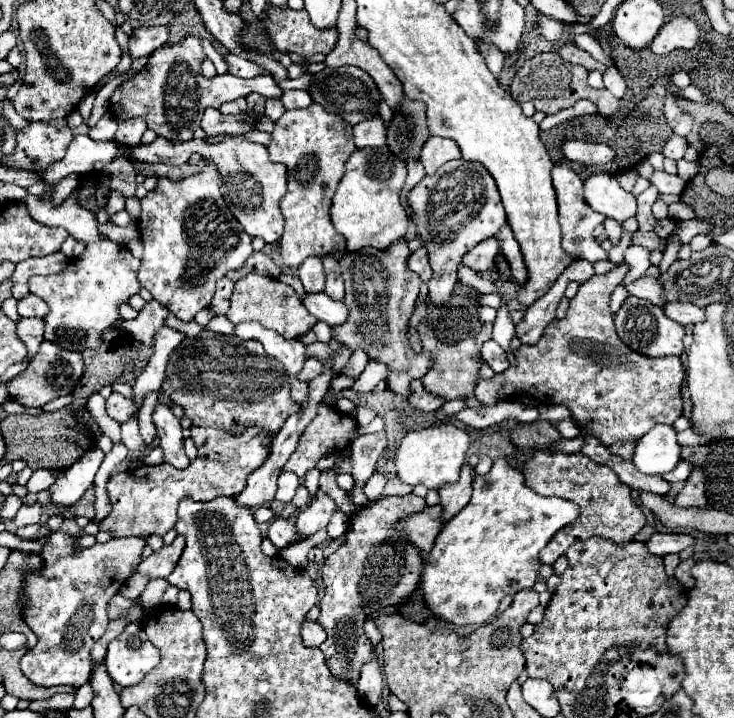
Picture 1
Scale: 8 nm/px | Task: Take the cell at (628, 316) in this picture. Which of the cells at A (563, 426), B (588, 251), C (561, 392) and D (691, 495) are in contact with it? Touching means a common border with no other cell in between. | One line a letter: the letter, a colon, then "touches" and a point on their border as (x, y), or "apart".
A: apart
B: apart
C: touches (636, 351)
D: apart

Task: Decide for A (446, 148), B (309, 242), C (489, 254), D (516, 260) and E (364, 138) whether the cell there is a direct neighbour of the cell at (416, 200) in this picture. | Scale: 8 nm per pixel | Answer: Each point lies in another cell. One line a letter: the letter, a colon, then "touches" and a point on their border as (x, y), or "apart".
A: touches (442, 165)
B: apart
C: touches (475, 245)
D: touches (499, 228)
E: apart

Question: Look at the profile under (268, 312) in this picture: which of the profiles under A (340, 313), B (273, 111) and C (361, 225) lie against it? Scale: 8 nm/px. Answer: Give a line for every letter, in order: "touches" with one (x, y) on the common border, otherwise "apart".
A: touches (308, 311)
B: apart
C: apart

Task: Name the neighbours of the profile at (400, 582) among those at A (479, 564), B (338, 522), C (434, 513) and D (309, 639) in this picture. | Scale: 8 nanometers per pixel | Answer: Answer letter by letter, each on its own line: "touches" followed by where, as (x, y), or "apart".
A: touches (420, 572)
B: touches (346, 524)
C: touches (406, 535)
D: touches (324, 630)

